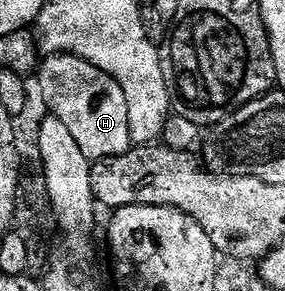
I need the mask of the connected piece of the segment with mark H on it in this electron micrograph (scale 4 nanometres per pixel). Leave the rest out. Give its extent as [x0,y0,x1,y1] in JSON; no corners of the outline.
[36,54,131,160]

